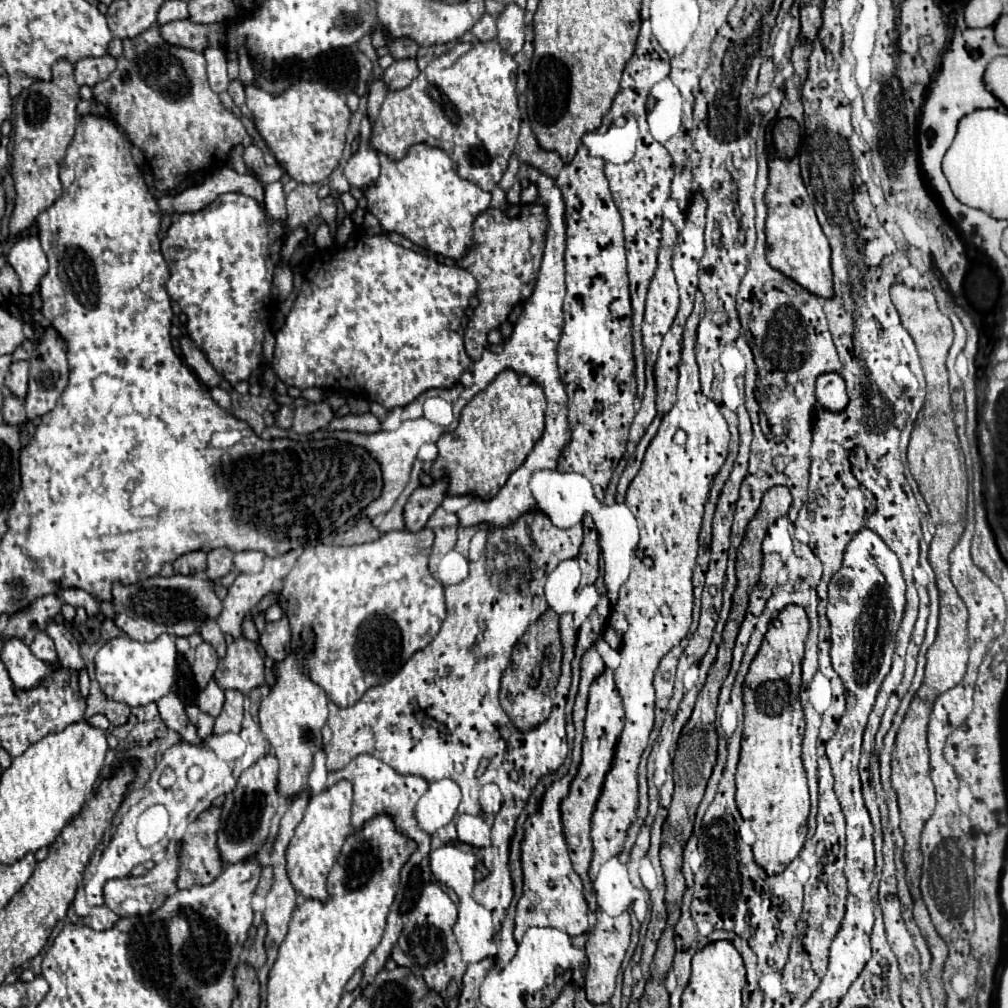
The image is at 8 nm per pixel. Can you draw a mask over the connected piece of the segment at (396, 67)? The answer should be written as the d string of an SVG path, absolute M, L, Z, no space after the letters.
M401 58L395 60L385 72L383 72L383 80L389 86L389 90L399 90L409 86L409 82L413 78L417 78L419 68L417 68L417 60L415 58Z

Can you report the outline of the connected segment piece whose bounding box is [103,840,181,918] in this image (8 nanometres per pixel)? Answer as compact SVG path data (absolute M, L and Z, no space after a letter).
M171 840L167 846L167 856L155 864L153 870L149 870L145 876L125 876L125 878L115 878L109 880L103 888L103 896L105 896L105 906L109 906L117 916L123 918L131 918L131 916L145 916L151 914L153 910L157 910L175 890L175 878L177 878L177 870L179 870L179 848L181 842Z

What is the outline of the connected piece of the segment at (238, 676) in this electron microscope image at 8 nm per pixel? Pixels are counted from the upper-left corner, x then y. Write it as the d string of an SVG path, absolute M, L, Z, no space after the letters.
M239 638L227 646L225 658L219 660L215 680L223 690L233 688L249 694L255 686L265 684L263 670L263 656L257 652L255 644L247 638Z

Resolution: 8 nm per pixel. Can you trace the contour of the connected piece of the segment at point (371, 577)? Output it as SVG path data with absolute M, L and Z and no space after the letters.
M423 528L419 532L409 532L409 530L397 530L397 532L387 532L381 534L379 540L371 542L371 544L359 544L359 546L325 546L325 544L317 544L317 546L309 546L305 548L305 552L299 556L299 560L295 562L293 570L287 574L287 578L283 580L283 590L281 594L287 598L287 616L289 616L289 624L291 624L291 632L293 634L301 634L307 626L313 628L315 632L315 650L305 656L305 668L309 672L309 678L319 684L327 696L331 698L331 702L335 702L337 706L353 706L371 686L377 684L385 684L389 678L393 678L403 664L419 650L423 650L439 632L443 620L445 620L445 602L443 602L443 584L437 582L429 568L427 568L427 560L431 554L431 546L433 546L433 530Z

